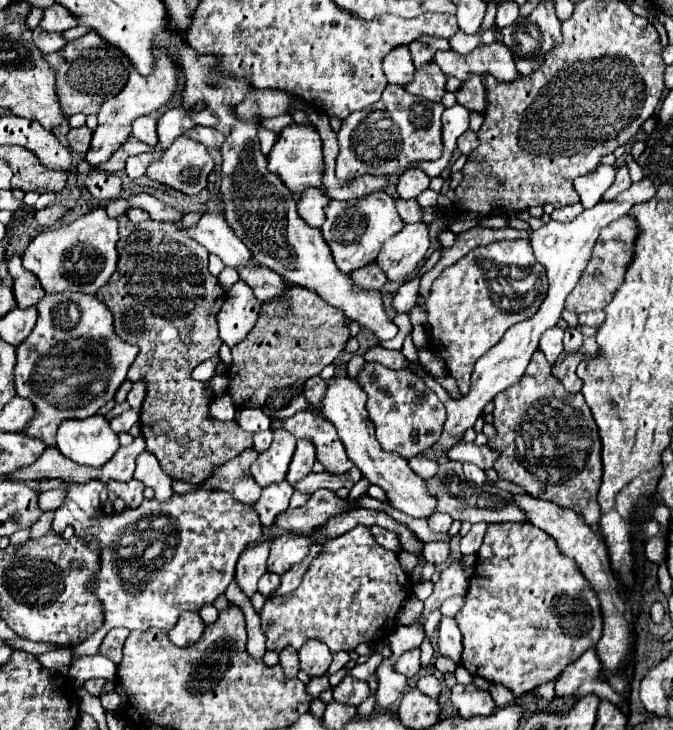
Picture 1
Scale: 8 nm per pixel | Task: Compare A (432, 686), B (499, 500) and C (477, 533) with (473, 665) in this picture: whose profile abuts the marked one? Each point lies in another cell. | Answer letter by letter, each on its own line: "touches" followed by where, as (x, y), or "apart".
A: apart
B: touches (506, 521)
C: touches (482, 539)

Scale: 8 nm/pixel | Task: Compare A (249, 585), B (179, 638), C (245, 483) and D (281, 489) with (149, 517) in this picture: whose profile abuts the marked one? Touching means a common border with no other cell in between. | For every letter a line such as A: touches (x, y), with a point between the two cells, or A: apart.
A: touches (240, 555)
B: touches (180, 615)
C: touches (229, 493)
D: touches (258, 515)

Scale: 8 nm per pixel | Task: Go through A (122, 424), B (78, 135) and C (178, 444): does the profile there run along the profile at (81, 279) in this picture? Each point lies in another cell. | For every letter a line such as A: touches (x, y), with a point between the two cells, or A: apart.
A: apart
B: apart
C: touches (117, 260)

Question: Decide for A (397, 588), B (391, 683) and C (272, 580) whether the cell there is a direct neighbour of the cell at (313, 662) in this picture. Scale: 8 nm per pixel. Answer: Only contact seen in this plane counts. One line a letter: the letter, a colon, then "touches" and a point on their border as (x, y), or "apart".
A: touches (319, 641)
B: apart
C: apart

